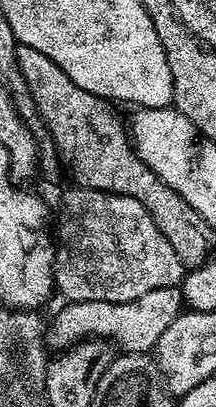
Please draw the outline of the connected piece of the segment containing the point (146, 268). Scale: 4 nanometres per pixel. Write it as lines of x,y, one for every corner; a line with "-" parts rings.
70,186
58,204
54,286
70,302
132,302
148,290
178,288
184,266
136,198

